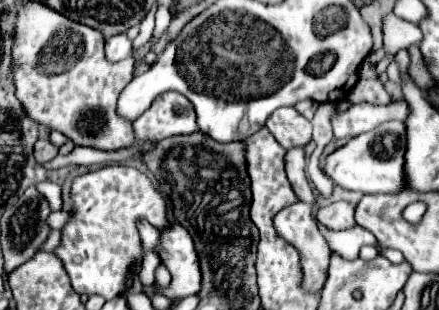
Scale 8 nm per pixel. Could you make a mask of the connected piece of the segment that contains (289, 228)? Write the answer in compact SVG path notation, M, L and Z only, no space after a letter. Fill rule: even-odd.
M296 202L274 216L276 232L298 248L303 272L303 288L318 290L326 280L330 248L320 236L310 216L310 206Z

